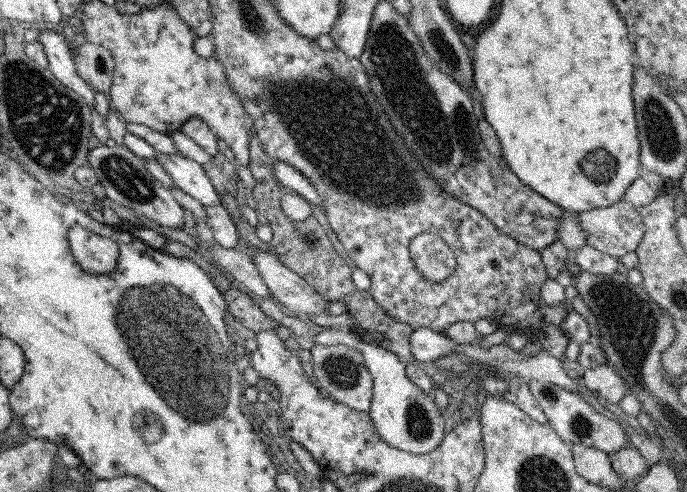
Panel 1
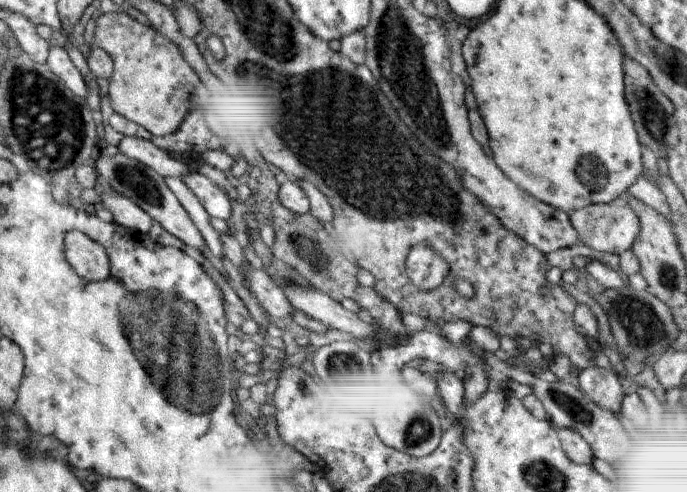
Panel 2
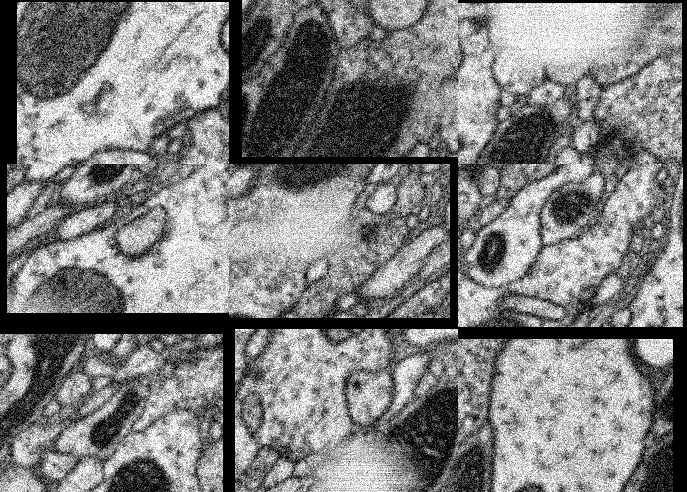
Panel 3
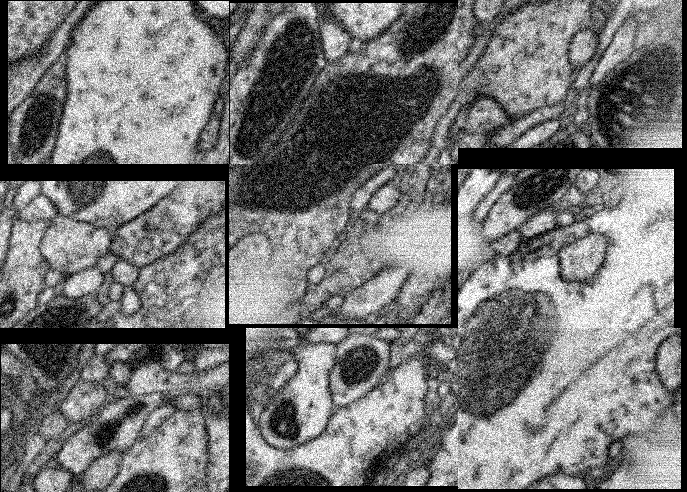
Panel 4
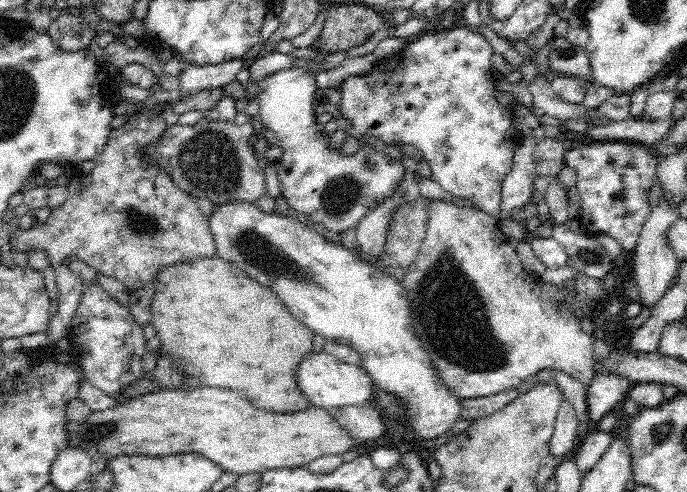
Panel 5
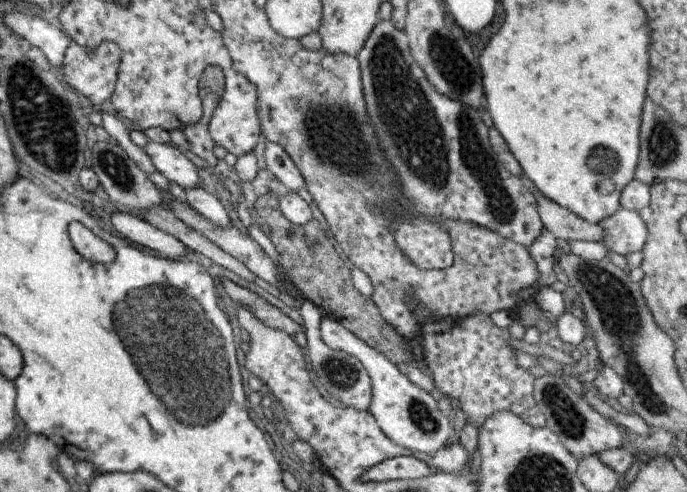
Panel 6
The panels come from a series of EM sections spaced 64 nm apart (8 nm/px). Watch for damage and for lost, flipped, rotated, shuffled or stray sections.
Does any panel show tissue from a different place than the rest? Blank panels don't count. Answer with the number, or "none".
5

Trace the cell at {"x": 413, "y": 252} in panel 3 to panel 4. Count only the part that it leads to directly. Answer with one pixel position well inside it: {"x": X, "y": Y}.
{"x": 385, "y": 288}

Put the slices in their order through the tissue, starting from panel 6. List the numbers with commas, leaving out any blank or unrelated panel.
6, 3, 1, 4, 2

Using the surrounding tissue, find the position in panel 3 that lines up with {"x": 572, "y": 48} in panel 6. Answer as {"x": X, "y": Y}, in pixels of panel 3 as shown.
{"x": 558, "y": 387}

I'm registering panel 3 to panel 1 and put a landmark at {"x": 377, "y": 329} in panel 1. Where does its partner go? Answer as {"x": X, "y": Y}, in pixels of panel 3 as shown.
{"x": 534, "y": 164}

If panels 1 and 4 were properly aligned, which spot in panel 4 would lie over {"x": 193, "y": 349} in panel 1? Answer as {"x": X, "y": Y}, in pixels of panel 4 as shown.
{"x": 486, "y": 346}

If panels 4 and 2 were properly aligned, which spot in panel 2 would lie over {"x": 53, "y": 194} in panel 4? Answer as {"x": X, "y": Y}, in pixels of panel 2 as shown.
{"x": 629, "y": 177}

